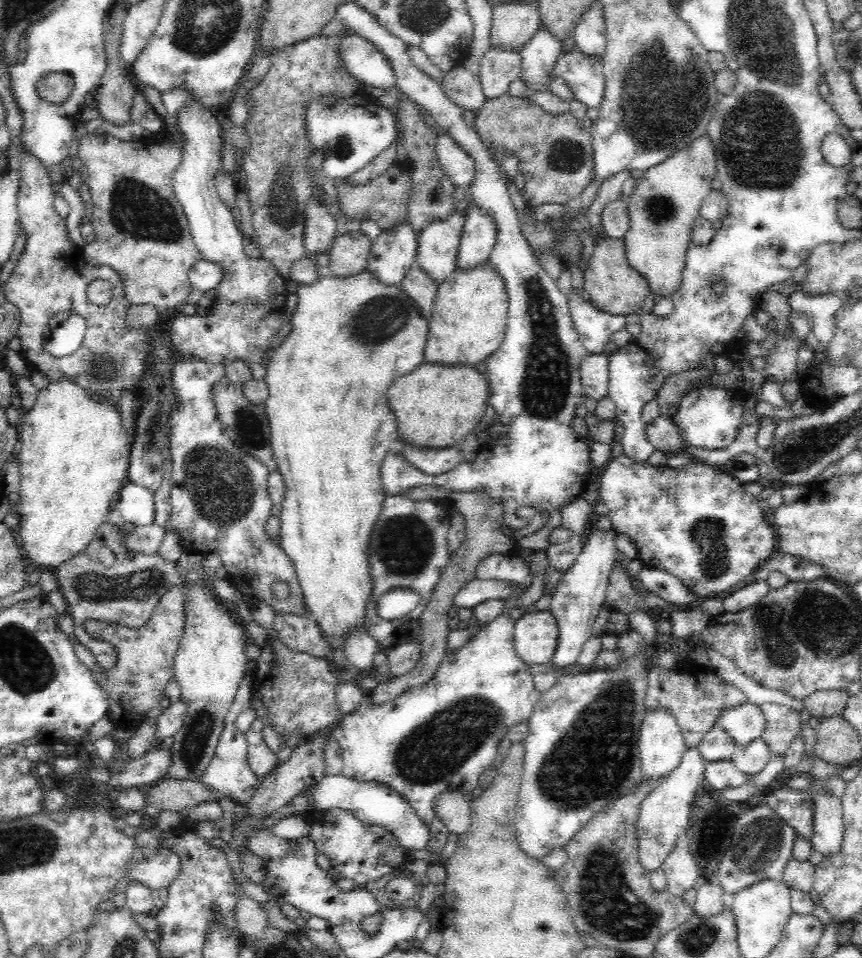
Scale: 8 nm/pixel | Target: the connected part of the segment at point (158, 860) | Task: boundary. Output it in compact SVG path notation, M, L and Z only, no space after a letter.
M162 850L160 854L144 860L144 862L132 862L132 872L128 872L124 878L120 878L112 888L110 896L122 894L128 888L128 882L140 882L150 890L168 890L172 882L180 876L182 860L178 854L170 850Z

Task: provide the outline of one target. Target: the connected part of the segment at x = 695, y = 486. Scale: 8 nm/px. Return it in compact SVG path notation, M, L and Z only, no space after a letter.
M626 454L614 458L600 474L600 504L610 508L610 520L616 532L626 534L638 550L638 558L650 570L666 572L682 582L694 598L722 598L752 582L758 566L764 566L778 552L776 530L764 522L764 510L756 500L744 498L738 490L742 482L724 474L720 468L698 462L690 468L652 466L650 462L634 462Z

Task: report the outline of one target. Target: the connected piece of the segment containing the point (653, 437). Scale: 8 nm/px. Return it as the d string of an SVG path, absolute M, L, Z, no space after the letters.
M658 416L654 420L654 424L644 426L644 432L646 432L646 440L658 452L664 452L664 454L676 454L676 452L680 452L680 446L684 444L684 440L678 434L676 424L662 416Z

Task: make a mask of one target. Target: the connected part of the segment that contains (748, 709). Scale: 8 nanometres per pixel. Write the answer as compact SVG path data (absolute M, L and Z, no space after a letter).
M742 704L738 708L728 708L722 712L716 726L724 728L738 746L748 746L758 738L762 740L762 734L766 730L766 716L760 706Z

